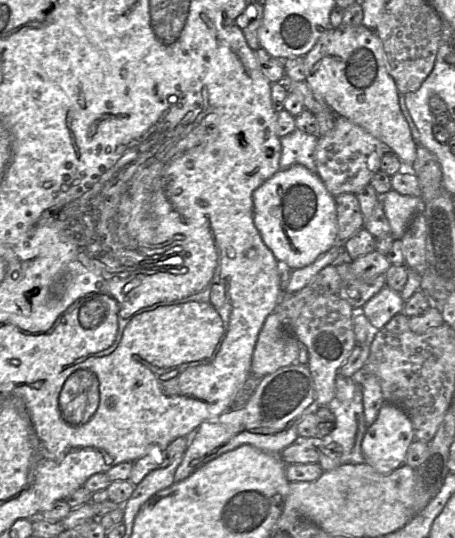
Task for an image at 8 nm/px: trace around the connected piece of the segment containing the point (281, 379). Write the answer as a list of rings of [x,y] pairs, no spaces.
[[[294,363],[264,376],[242,408],[227,410],[212,420],[204,421],[197,431],[189,434],[190,443],[176,469],[174,482],[183,481],[207,462],[244,444],[280,454],[299,436],[297,426],[303,414],[314,407],[314,382],[306,364]]]

